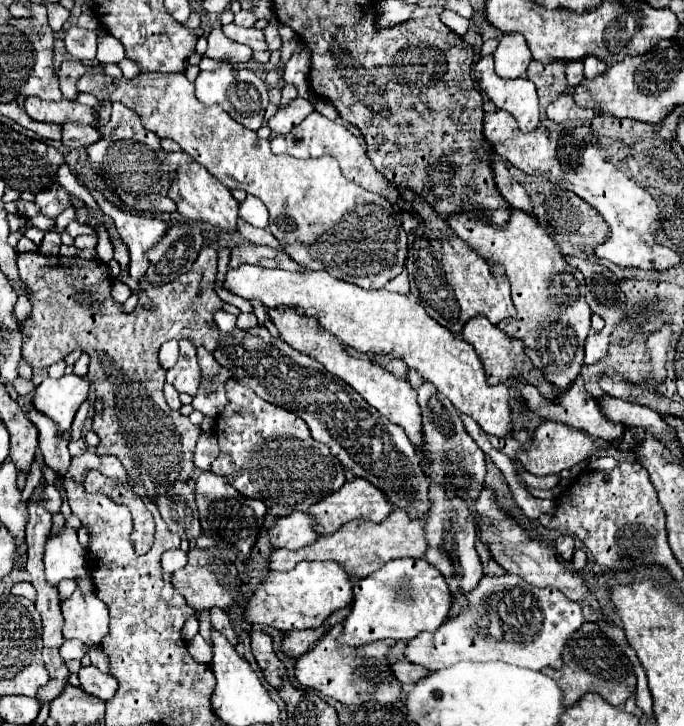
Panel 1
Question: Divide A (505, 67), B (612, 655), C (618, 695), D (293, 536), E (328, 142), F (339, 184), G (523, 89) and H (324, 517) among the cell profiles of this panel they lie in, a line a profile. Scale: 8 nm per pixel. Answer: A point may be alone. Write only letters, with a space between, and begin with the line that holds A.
A
B C
D
E
F
G
H

